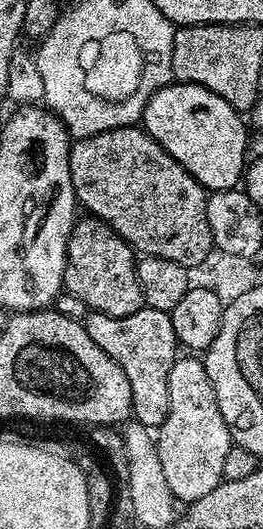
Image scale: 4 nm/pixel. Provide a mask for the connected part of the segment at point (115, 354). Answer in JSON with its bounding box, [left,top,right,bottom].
[85,306,180,430]

